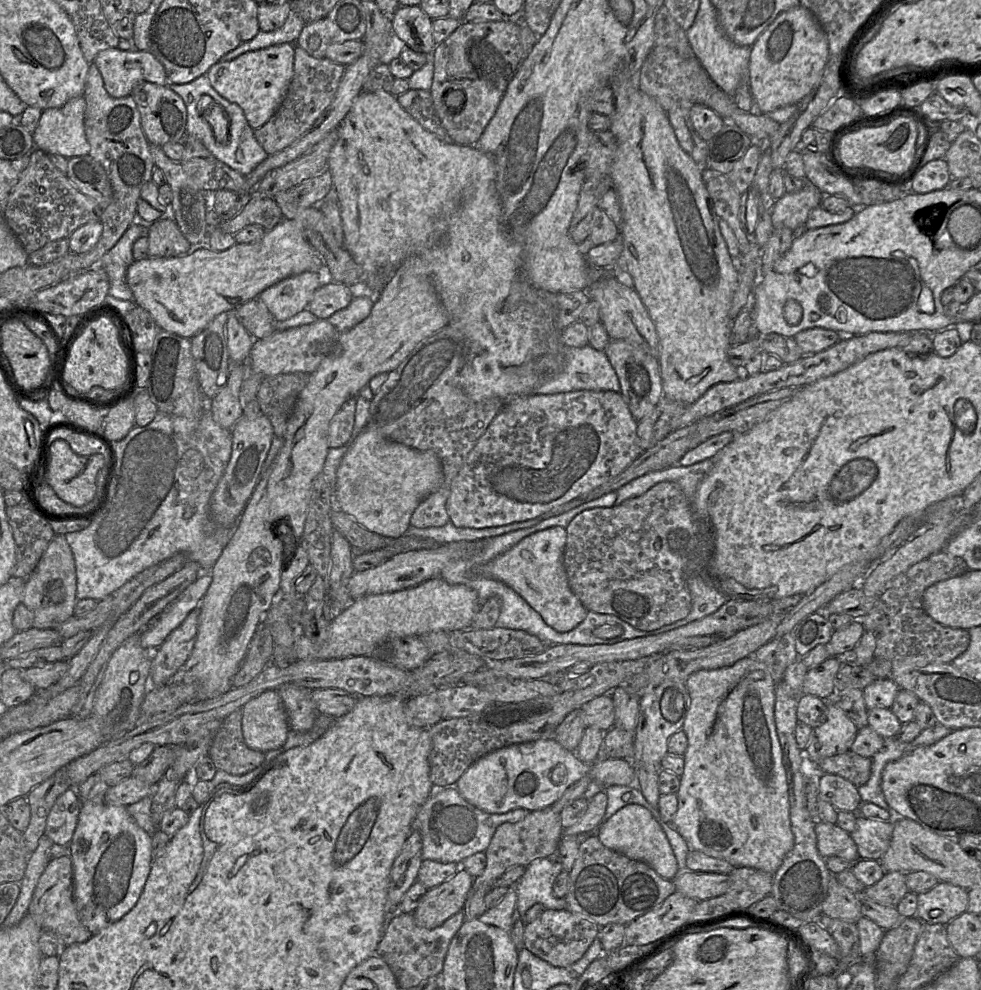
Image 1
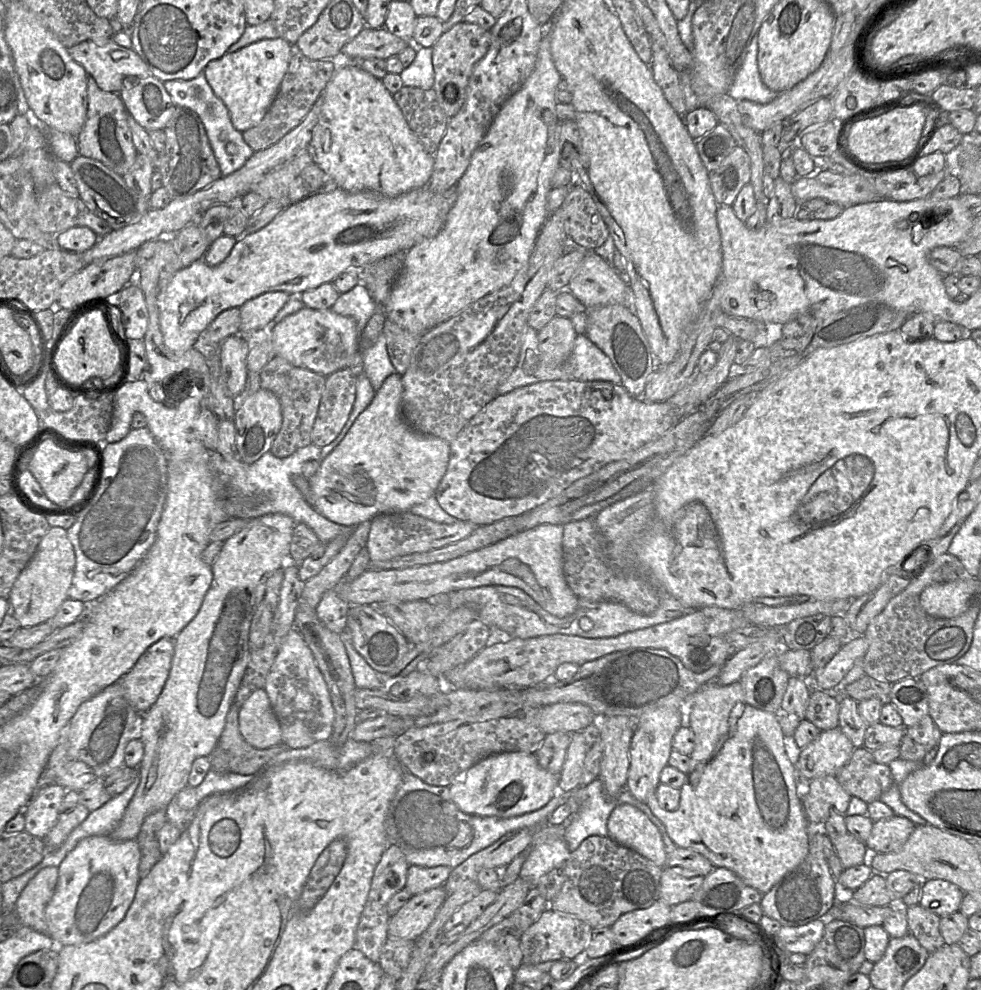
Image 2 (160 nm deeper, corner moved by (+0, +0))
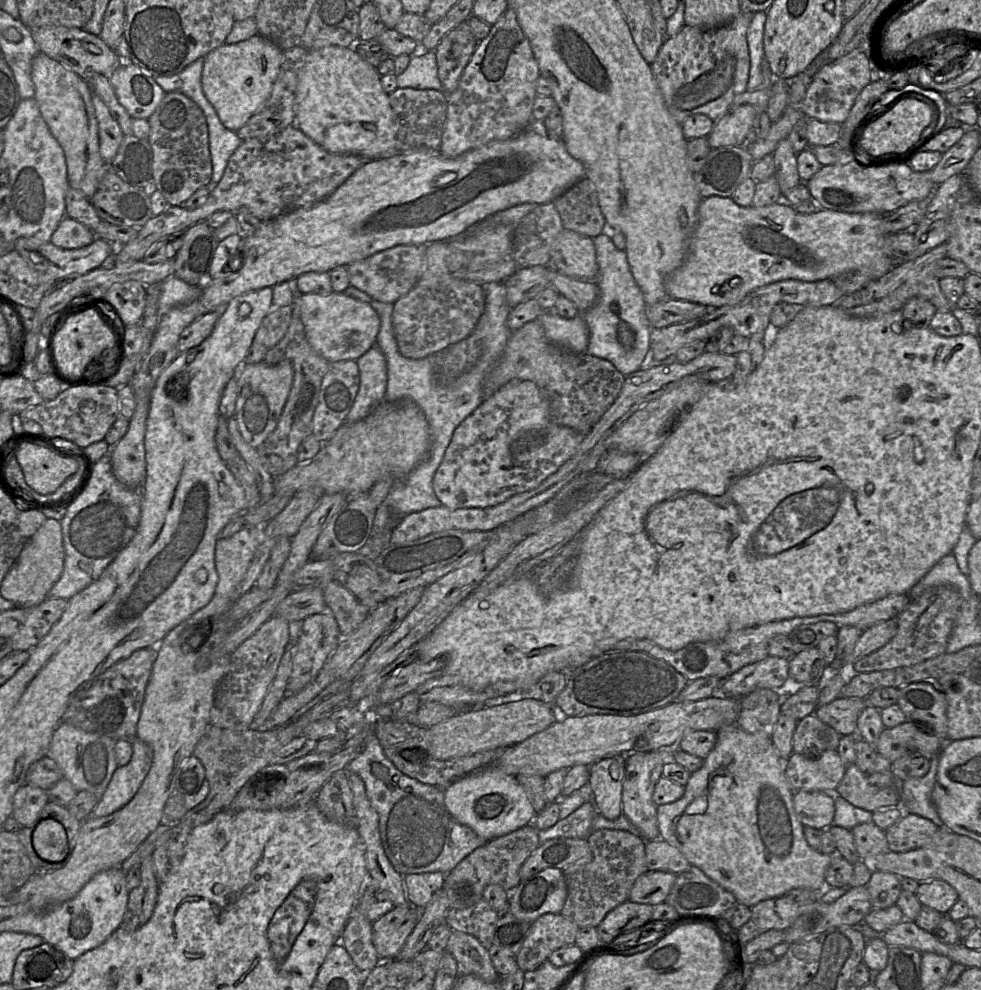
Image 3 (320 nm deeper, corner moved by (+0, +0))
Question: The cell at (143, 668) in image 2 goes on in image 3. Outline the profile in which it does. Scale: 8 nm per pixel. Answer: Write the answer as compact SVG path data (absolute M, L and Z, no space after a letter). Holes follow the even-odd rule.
M140 648L128 658L121 659L90 683L79 689L71 698L61 722L86 732L107 735L114 740L132 740L149 678L155 660L155 648Z

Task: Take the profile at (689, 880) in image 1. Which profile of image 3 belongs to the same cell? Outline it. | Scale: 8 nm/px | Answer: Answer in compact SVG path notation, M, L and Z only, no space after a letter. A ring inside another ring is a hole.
M646 871L633 884L628 901L652 906L665 902L677 874L664 871Z

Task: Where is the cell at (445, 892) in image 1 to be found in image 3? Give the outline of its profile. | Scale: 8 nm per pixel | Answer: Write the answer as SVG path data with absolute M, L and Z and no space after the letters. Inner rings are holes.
M412 905L394 906L372 923L373 944L381 960L394 959L414 930L421 910Z

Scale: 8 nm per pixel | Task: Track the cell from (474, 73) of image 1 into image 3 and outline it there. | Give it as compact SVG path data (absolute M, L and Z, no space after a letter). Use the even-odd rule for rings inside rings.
M467 21L448 32L435 48L442 92L452 93L469 63L479 41Z

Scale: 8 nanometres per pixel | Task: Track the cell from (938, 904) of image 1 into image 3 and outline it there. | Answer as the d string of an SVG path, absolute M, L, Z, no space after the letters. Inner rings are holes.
M941 879L918 882L920 884L915 895L920 903L944 915L948 915L949 910L959 899L955 888Z

